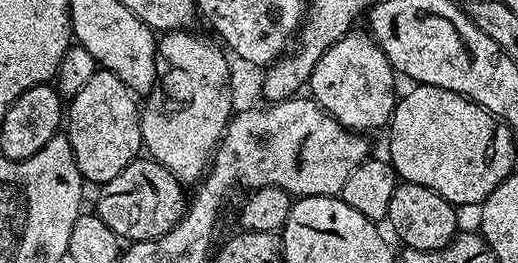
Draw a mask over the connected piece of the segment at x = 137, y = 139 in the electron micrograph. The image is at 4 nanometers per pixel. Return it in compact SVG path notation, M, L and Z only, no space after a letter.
M98 68L88 82L80 88L76 96L69 101L70 108L66 110L66 135L74 150L74 158L78 163L79 172L89 183L103 184L112 181L118 173L135 159L141 151L140 106L135 102L135 95L128 89L117 75L110 71Z

